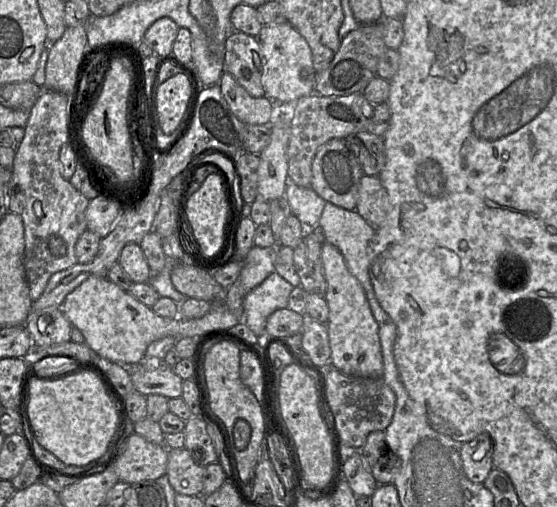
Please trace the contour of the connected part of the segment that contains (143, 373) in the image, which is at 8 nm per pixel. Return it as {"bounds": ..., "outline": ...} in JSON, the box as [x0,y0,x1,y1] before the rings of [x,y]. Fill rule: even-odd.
{"bounds":[126,361,183,398],"outline":[[[165,361],[126,367],[129,367],[136,392],[145,396],[159,394],[167,398],[181,397],[183,379]]]}

